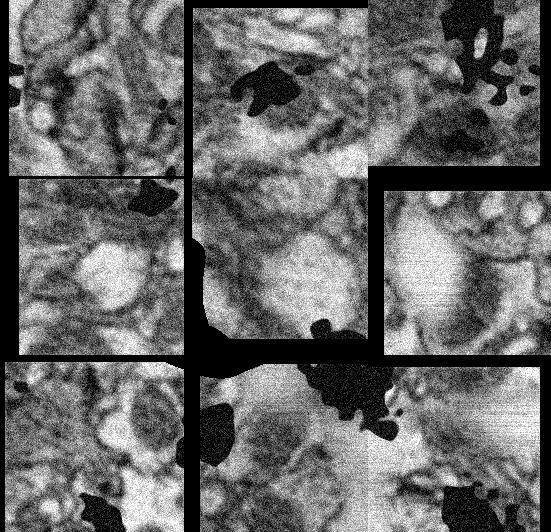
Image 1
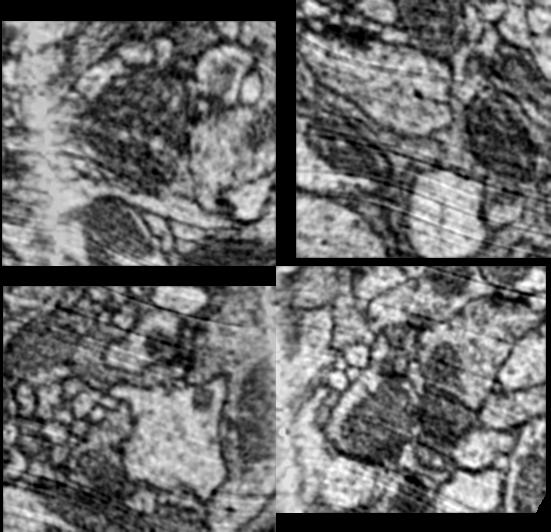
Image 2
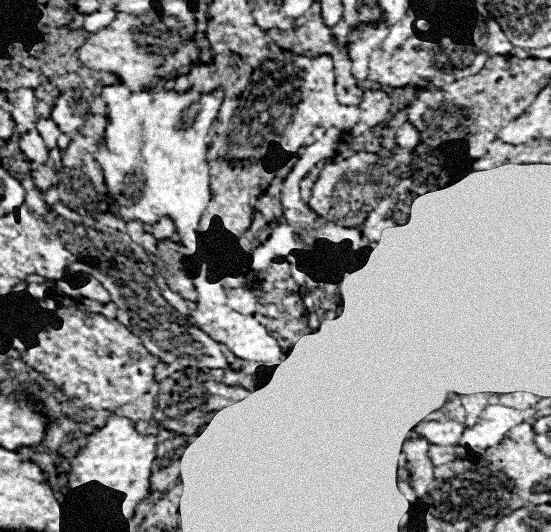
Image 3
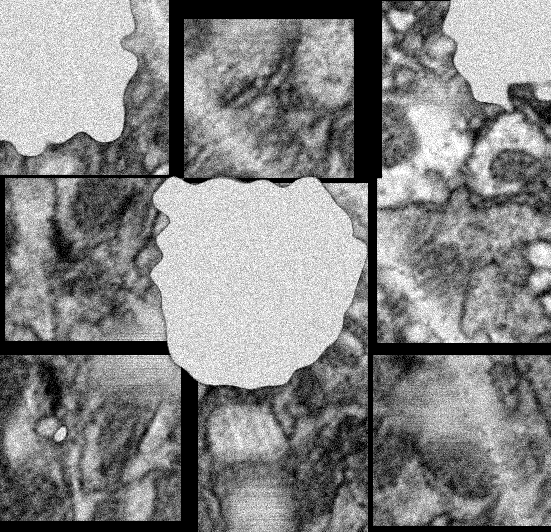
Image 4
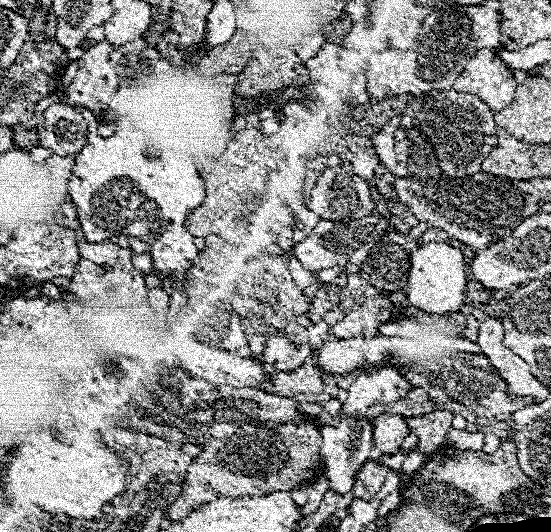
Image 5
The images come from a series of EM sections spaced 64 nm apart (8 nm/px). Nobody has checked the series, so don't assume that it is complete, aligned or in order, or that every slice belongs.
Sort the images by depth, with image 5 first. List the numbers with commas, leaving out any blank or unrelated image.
5, 4, 1, 3, 2

